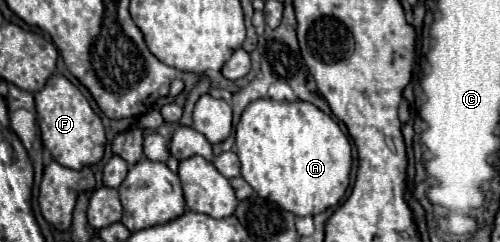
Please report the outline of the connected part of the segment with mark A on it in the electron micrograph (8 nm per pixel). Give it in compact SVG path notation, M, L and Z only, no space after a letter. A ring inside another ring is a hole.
M258 98L250 102L236 124L234 152L242 162L242 178L258 192L258 196L280 204L284 210L296 216L316 216L326 208L336 206L350 184L350 142L340 126L310 102L276 102L270 98Z

